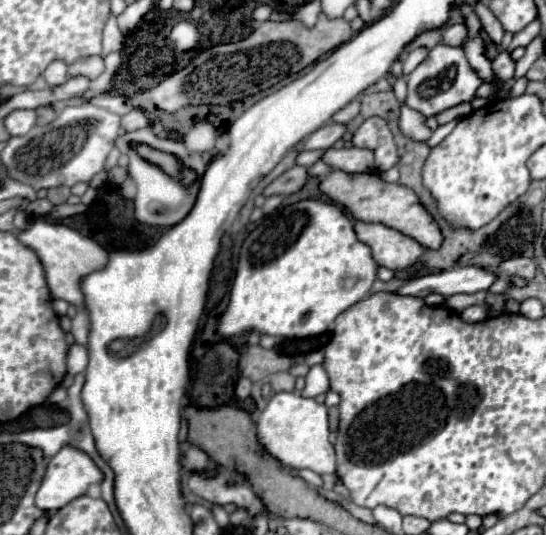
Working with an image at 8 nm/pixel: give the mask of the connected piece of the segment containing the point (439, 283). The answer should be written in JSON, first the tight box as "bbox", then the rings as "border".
{"bbox":[397,266,497,298],"border":[[[455,266],[445,272],[435,272],[435,274],[427,274],[421,278],[413,278],[405,286],[401,286],[397,294],[425,298],[431,292],[439,292],[449,298],[453,294],[473,294],[479,290],[489,290],[495,280],[497,280],[497,274],[485,268]]]}

